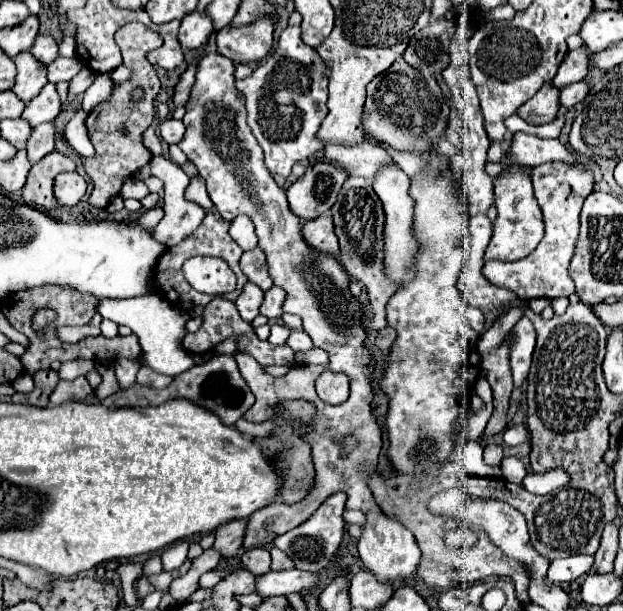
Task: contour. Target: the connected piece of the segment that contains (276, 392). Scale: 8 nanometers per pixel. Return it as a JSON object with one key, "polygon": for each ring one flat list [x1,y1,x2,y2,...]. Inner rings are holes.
{"polygon":[[206,54,200,62,198,62,198,70,196,70,196,84,192,88,190,100,186,104,186,116,182,118,184,126,186,126,186,134,182,138,182,142,178,144,182,148,182,152,188,156,190,162,194,162,194,166,198,168,198,174,206,180,206,188,208,188,208,196,210,200,216,204,218,214,224,220,232,220,238,214,248,214,256,226,256,236,258,236,258,246,266,252,268,256,268,266,270,266,270,274,274,284,282,286,286,290,286,302,284,302,284,312,288,314,296,314,302,318,304,322,304,332,312,338,312,342,326,350,330,356,330,362,326,366,292,366,290,374,286,378,274,378,268,372,264,372,264,368,258,362,252,362,250,356,246,354,236,354,236,364,240,368,242,378,246,380,248,388,252,390,252,394,256,396,254,406,244,414,244,420,248,422,264,422,268,418,272,418,274,414,274,406,280,400,288,400,288,398,302,398,302,400,310,400,316,404,316,422,314,422,314,430,306,436,306,440,312,446,312,458,314,458,314,466,316,466,316,480,314,486,310,488,308,496,300,502,294,504,282,504,282,502,272,502,262,510,256,510,250,520,248,520,248,528,244,534,244,548,254,548,254,546,268,546,276,536,300,526,304,520,308,520,314,510,334,492,344,490,348,494,348,506,354,510,380,510,378,504,374,502,374,496,368,488,368,480,376,470,376,458,380,454,382,448,382,436,380,436,380,428,374,422,372,410,370,410,370,402,372,402,372,368,370,368,370,356,368,350,364,346,364,330,360,326,360,304,358,300,350,294,348,290,348,274,342,270,342,264,330,256,324,256,320,252,316,252,314,248,310,248,302,234,300,234,300,218,296,214,290,212,288,208,288,200,286,200,286,192,274,182,274,178,270,176,268,168,264,166,264,154,262,148,258,144,258,140,254,138,250,126,246,124,246,106,244,106,244,98,238,94,236,86,234,86,234,62,222,54],[324,372,342,372,350,378,350,396,346,402,332,406,326,404,318,398,314,382,316,378],[348,436,356,438,356,446,348,452,342,454,344,450,344,440]]}

